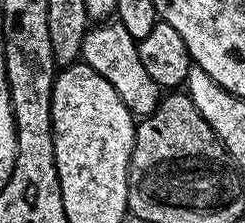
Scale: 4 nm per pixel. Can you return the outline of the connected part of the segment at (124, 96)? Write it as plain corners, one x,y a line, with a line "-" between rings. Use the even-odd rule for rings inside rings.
117,19
108,20
106,23
96,24
88,28
83,36
82,64
93,67
97,75
109,79
113,83
113,91
121,95
121,103
132,115
146,115
159,106
161,100
161,86
149,79
149,71
141,64
139,47
134,37
125,31
125,27

